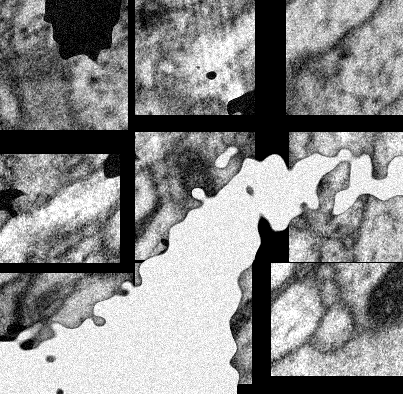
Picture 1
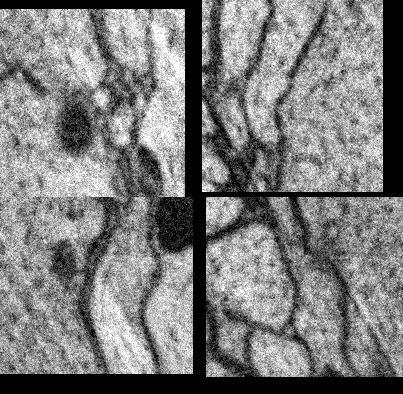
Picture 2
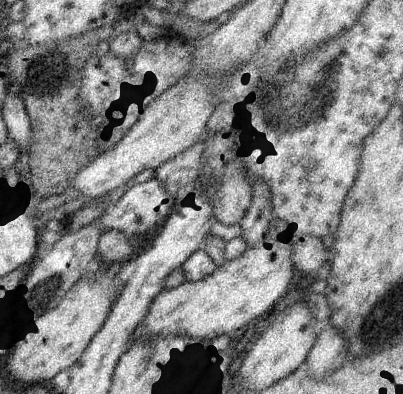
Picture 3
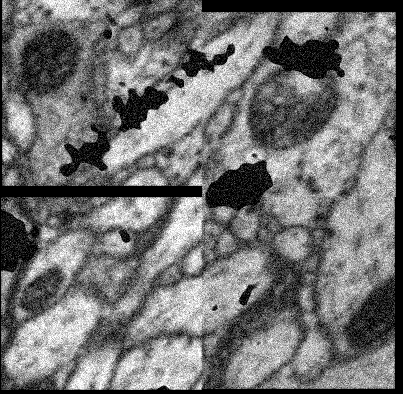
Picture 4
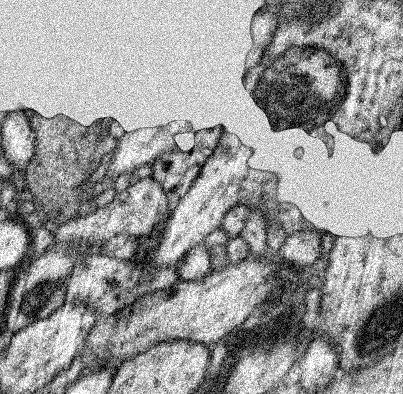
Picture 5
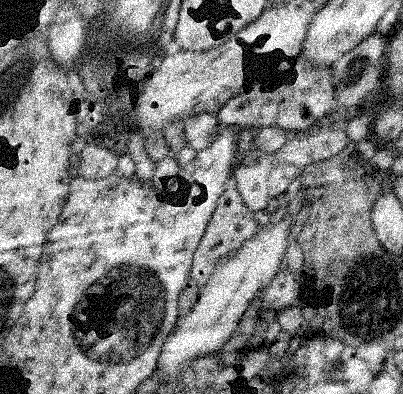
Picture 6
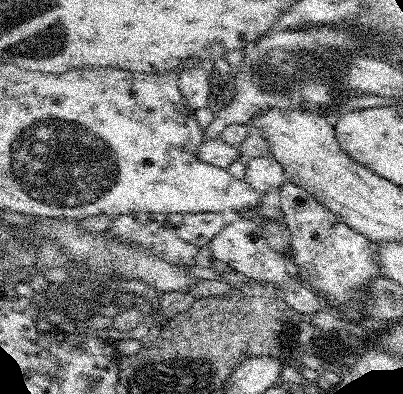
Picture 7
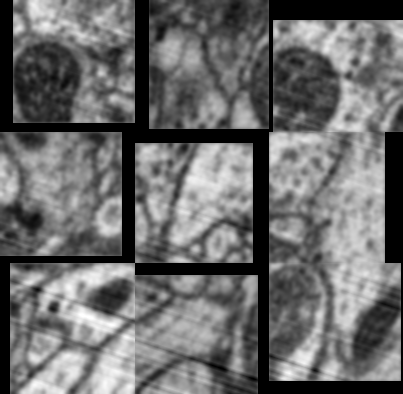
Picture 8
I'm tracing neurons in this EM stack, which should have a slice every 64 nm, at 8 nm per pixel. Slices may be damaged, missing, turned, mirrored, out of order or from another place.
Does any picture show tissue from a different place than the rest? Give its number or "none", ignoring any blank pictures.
2

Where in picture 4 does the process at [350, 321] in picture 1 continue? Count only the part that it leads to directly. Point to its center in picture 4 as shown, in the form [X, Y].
[315, 354]

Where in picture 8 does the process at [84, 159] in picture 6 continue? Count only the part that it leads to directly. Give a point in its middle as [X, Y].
[294, 231]

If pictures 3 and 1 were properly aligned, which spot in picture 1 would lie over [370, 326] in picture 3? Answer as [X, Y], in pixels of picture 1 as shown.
[372, 308]

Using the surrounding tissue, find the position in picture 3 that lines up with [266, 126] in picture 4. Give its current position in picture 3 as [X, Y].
[274, 114]

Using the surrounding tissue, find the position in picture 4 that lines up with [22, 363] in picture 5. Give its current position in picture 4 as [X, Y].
[23, 358]

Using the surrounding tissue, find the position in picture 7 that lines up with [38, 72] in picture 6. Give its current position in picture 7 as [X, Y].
[259, 0]

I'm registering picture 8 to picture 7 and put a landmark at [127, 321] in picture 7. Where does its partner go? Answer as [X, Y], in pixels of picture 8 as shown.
[126, 73]

